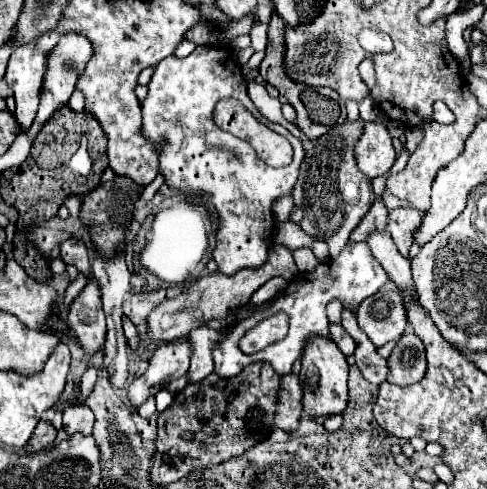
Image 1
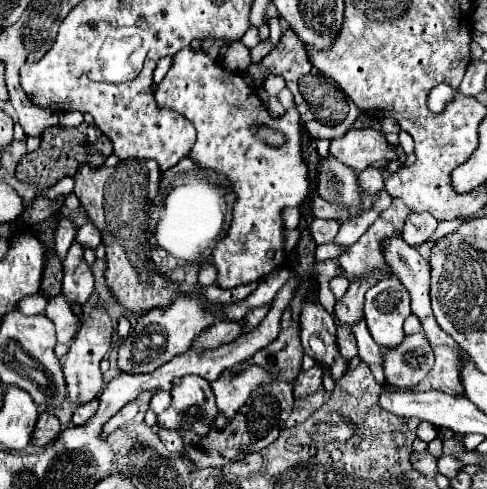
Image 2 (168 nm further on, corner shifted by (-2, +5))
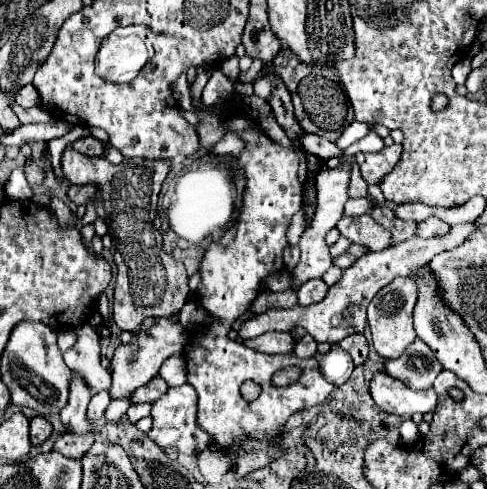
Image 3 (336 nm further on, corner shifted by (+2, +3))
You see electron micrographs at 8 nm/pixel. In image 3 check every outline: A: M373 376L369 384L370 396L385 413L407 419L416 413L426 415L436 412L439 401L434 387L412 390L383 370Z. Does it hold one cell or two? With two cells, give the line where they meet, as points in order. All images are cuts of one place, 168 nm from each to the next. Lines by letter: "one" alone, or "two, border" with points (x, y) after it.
A: one

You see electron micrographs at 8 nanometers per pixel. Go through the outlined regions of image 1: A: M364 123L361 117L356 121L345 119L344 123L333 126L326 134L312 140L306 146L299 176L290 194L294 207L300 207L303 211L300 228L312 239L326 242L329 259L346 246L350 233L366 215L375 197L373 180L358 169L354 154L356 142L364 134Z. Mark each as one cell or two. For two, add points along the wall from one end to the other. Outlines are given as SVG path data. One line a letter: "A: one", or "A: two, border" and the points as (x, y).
A: one

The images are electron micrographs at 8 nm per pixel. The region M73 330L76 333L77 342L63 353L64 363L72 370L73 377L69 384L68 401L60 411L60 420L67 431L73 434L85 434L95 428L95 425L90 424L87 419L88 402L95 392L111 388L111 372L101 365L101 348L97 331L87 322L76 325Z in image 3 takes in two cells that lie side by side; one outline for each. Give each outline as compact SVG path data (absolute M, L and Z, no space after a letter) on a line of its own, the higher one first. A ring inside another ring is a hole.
M87 322L73 328L76 333L76 343L63 353L66 366L73 373L80 375L93 392L111 388L111 372L101 365L101 348L99 336Z
M73 373L72 380L69 384L69 397L66 405L60 411L60 420L67 428L67 431L73 434L85 434L92 431L95 425L90 424L87 419L87 407L93 389L80 378L80 375Z

